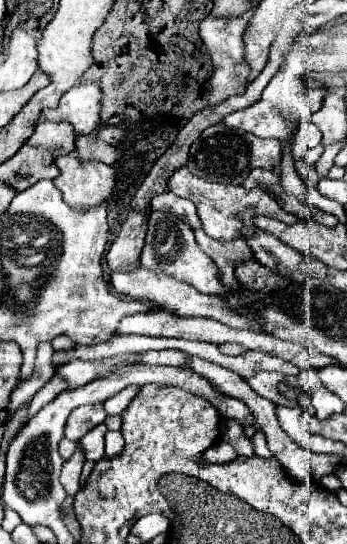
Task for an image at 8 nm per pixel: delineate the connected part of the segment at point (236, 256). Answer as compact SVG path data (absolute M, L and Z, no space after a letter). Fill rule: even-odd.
M196 230L196 242L198 246L216 262L220 270L220 280L228 290L238 290L240 284L234 276L234 268L242 262L248 262L254 258L250 246L242 238L234 238L230 242L218 242L210 236L206 236L202 230Z

